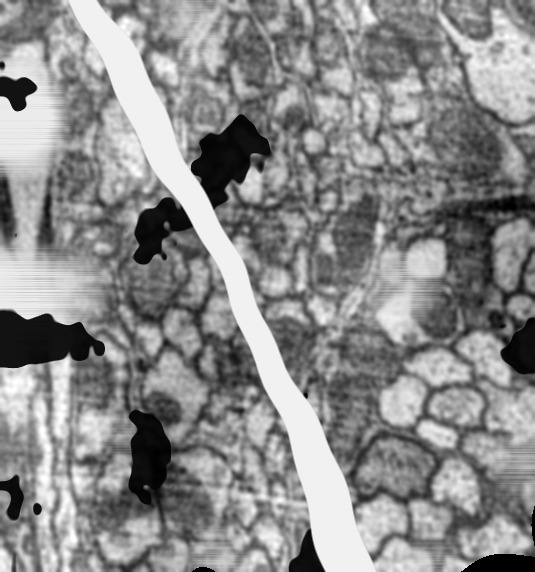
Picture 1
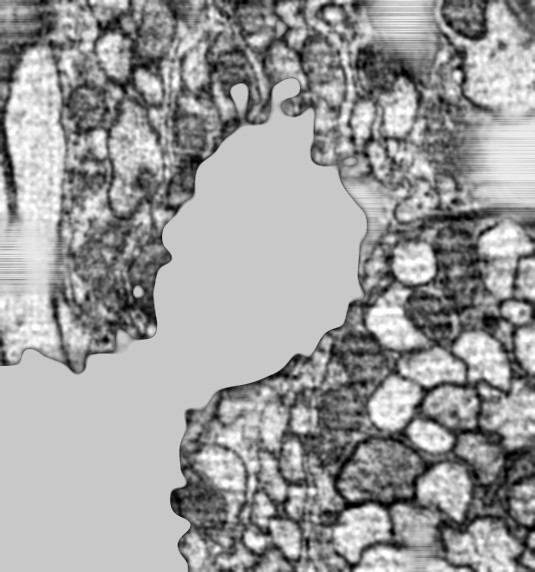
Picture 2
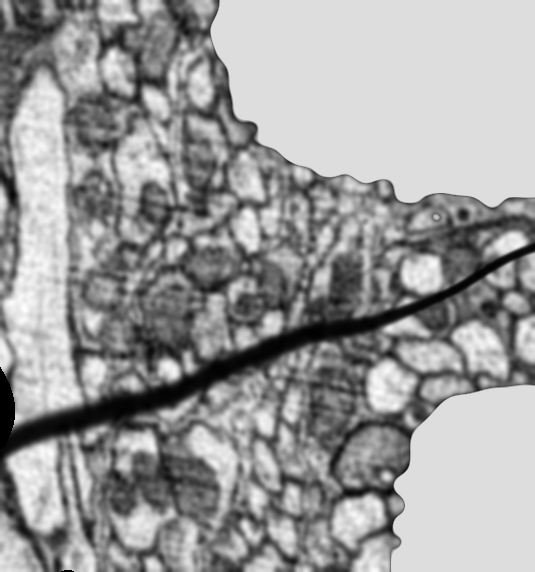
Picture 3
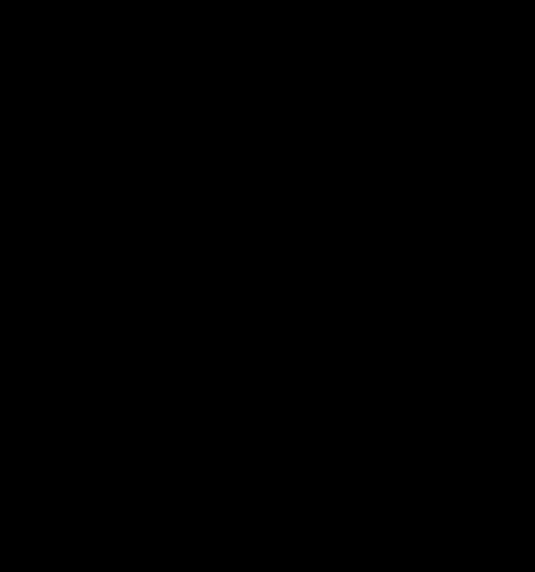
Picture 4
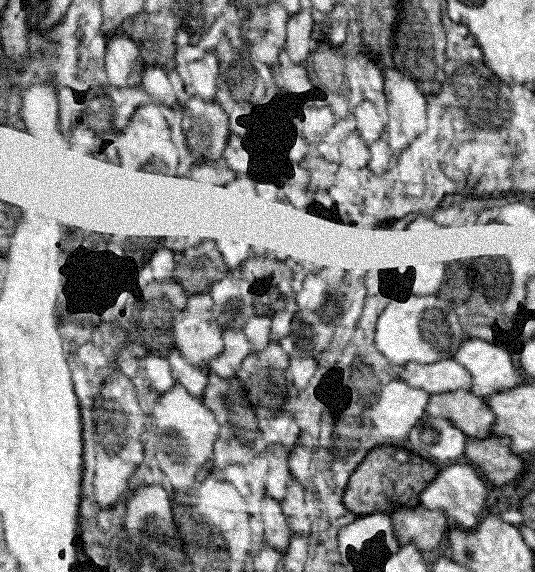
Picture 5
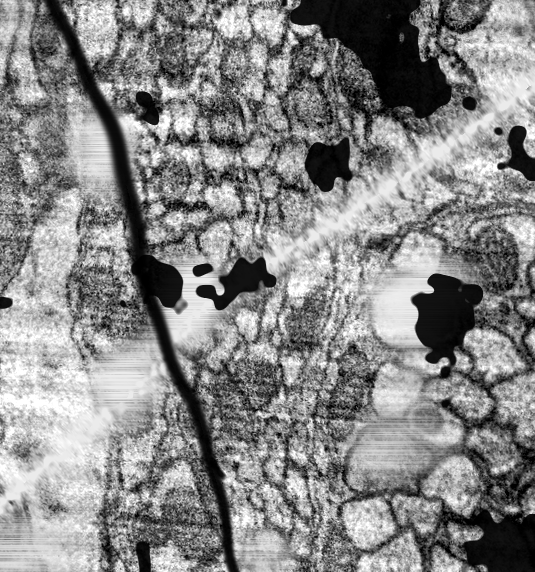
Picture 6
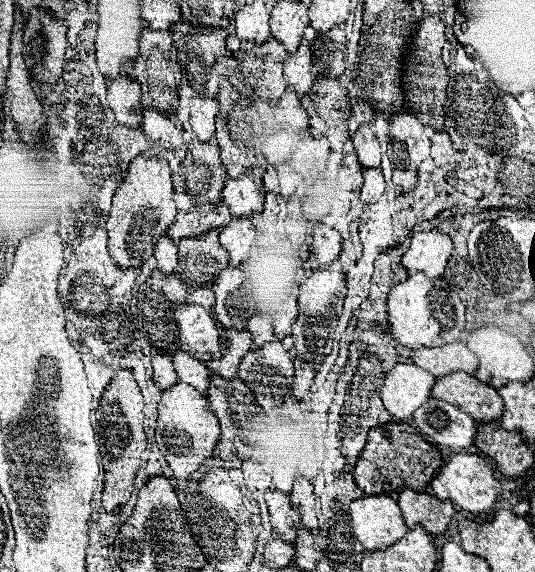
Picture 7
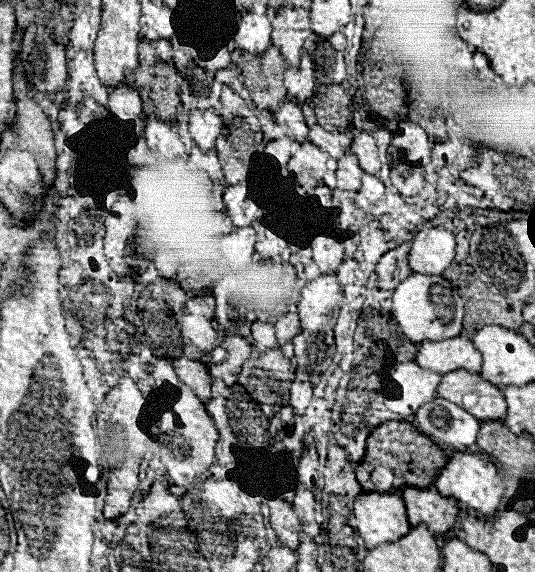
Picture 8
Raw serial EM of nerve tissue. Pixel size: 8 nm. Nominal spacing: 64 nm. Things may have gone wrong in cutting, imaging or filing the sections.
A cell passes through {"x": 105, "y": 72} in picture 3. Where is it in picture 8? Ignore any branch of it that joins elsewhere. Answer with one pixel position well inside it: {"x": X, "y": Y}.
{"x": 125, "y": 104}

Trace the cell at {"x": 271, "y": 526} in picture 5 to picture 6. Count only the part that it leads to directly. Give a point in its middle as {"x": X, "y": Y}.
{"x": 278, "y": 511}

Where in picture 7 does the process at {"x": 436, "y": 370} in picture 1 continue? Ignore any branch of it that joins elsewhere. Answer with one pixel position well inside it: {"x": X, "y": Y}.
{"x": 446, "y": 360}

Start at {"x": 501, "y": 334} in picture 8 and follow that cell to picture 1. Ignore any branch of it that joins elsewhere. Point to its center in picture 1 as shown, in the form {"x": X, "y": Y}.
{"x": 488, "y": 353}

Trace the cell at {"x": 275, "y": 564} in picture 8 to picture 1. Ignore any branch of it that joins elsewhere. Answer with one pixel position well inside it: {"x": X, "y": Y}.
{"x": 248, "y": 510}

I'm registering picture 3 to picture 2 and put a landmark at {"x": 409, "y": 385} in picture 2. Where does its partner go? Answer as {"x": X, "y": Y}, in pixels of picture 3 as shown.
{"x": 403, "y": 372}

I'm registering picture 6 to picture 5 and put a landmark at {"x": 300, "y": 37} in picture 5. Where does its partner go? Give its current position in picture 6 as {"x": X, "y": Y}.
{"x": 281, "y": 62}

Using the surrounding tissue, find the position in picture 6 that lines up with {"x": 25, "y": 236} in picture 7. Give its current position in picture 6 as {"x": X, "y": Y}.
{"x": 40, "y": 234}

